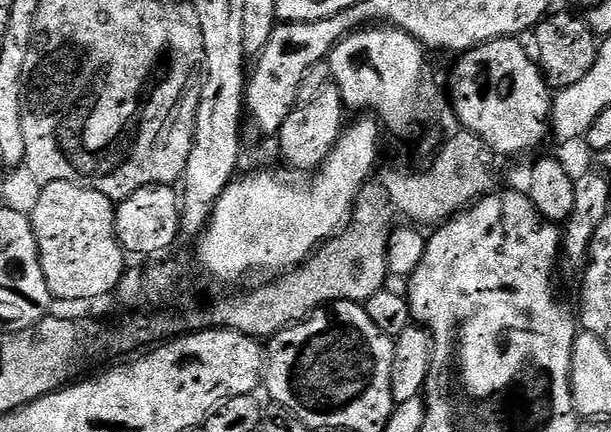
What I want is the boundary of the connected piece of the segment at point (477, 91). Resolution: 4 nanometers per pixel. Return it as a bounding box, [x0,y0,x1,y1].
[452,38,553,157]

